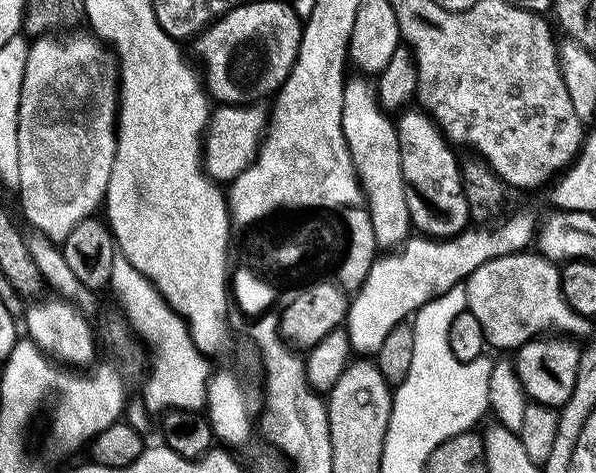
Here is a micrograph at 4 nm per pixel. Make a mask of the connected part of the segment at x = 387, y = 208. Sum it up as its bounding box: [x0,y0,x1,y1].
[343,77,411,248]

